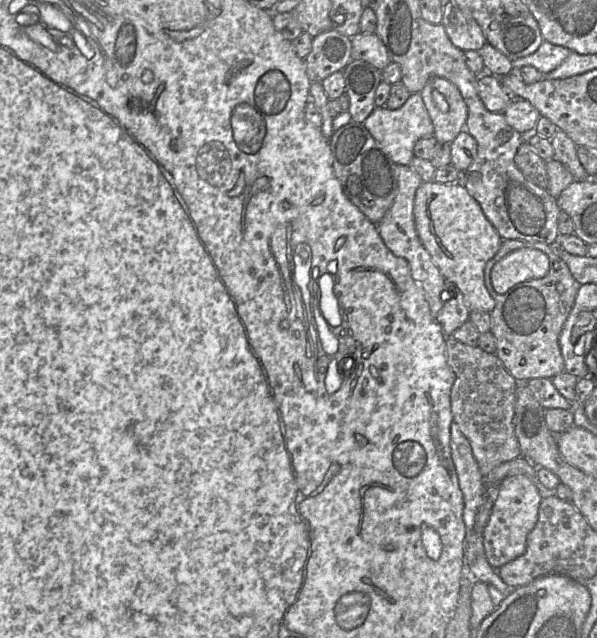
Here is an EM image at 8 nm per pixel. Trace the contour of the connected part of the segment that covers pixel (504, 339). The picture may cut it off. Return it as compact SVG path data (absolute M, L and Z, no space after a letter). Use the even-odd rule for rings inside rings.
M502 240L502 244L498 252L485 265L484 280L489 294L495 301L495 307L490 312L490 331L496 340L495 354L502 361L508 372L518 382L527 382L528 380L534 378L552 379L559 373L564 372L565 362L559 346L559 335L562 331L566 319L568 318L573 308L575 298L581 284L575 280L567 264L560 258L557 245L547 245L542 242L528 242L525 240ZM522 248L536 249L545 253L548 256L550 262L548 273L542 278L531 279L519 283L504 294L498 294L494 290L491 281L491 271L494 265L510 252Z

